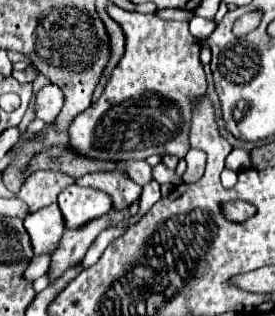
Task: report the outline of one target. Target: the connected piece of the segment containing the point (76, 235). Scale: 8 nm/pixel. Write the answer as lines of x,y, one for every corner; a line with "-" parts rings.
104,215
104,217
88,221
86,225
78,227
78,229
66,229
64,237
60,241
60,247
52,253
50,281
54,281
58,275
62,275
64,269
78,265
82,261
86,249
90,247
90,243
98,237
98,233
102,233
108,227
110,227
110,217

